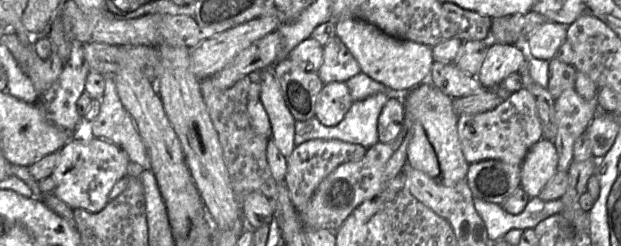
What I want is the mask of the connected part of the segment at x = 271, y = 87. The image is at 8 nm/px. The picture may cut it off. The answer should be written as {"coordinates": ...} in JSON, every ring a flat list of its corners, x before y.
{"coordinates":[[271,69,261,71,261,92,259,100,263,104,271,123,272,137,281,153,288,159,296,145,295,119,288,109,279,83]]}

